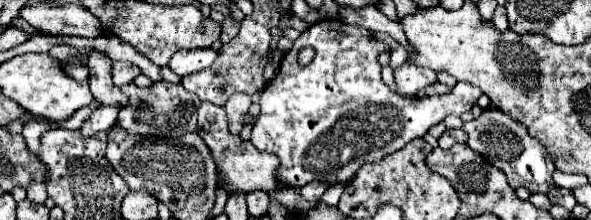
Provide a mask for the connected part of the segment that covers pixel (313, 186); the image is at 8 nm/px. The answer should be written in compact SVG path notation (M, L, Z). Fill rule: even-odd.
M310 182L310 184L306 184L306 186L302 186L302 188L300 188L300 196L302 196L304 200L318 202L318 200L320 200L320 196L324 194L324 190L326 190L326 188L328 188L326 184L320 184L320 182Z

